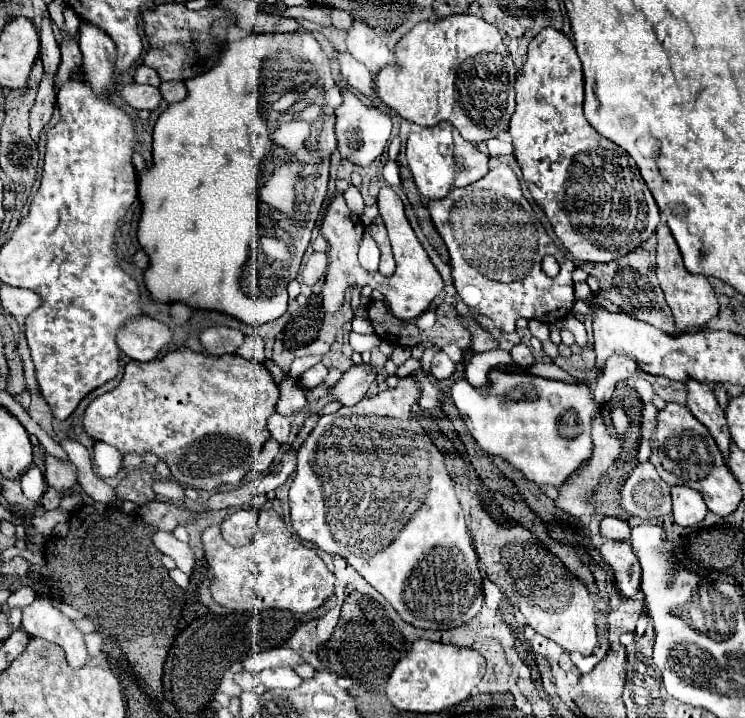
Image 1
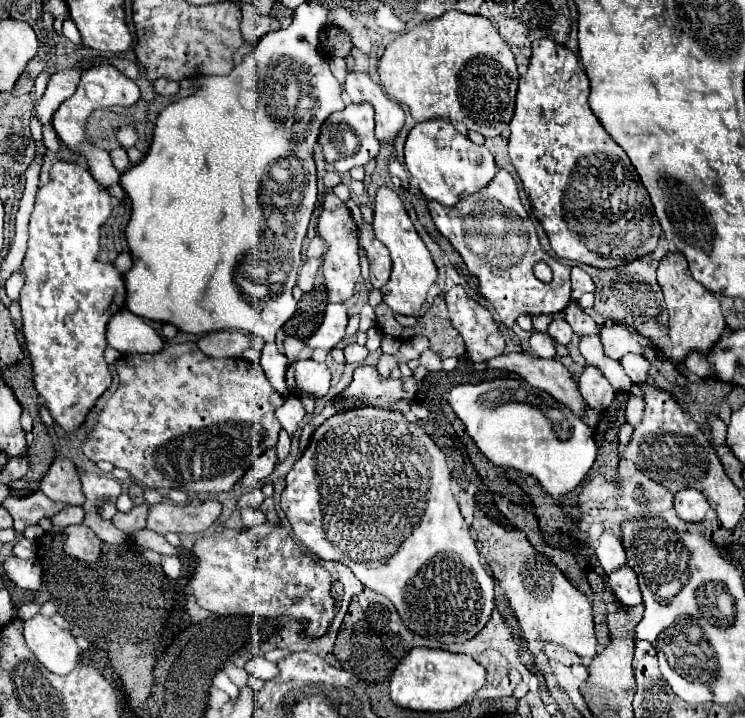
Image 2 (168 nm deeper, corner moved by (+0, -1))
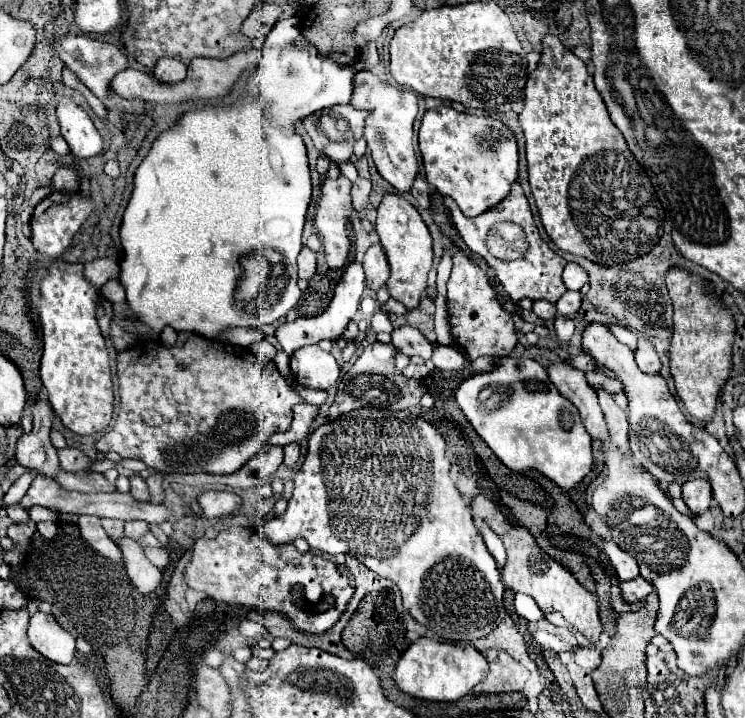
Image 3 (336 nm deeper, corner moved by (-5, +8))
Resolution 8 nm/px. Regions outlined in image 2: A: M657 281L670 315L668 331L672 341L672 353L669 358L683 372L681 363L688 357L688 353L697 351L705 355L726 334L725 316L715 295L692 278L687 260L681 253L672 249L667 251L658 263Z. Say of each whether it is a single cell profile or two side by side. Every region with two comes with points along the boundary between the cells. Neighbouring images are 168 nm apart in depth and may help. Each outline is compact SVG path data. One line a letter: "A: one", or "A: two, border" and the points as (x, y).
A: one

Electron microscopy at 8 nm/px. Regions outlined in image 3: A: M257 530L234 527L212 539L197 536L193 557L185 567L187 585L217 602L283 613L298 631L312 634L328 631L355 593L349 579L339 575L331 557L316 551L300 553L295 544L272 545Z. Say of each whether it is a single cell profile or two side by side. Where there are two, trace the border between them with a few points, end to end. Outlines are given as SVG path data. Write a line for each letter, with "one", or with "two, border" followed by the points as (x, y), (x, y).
A: one

